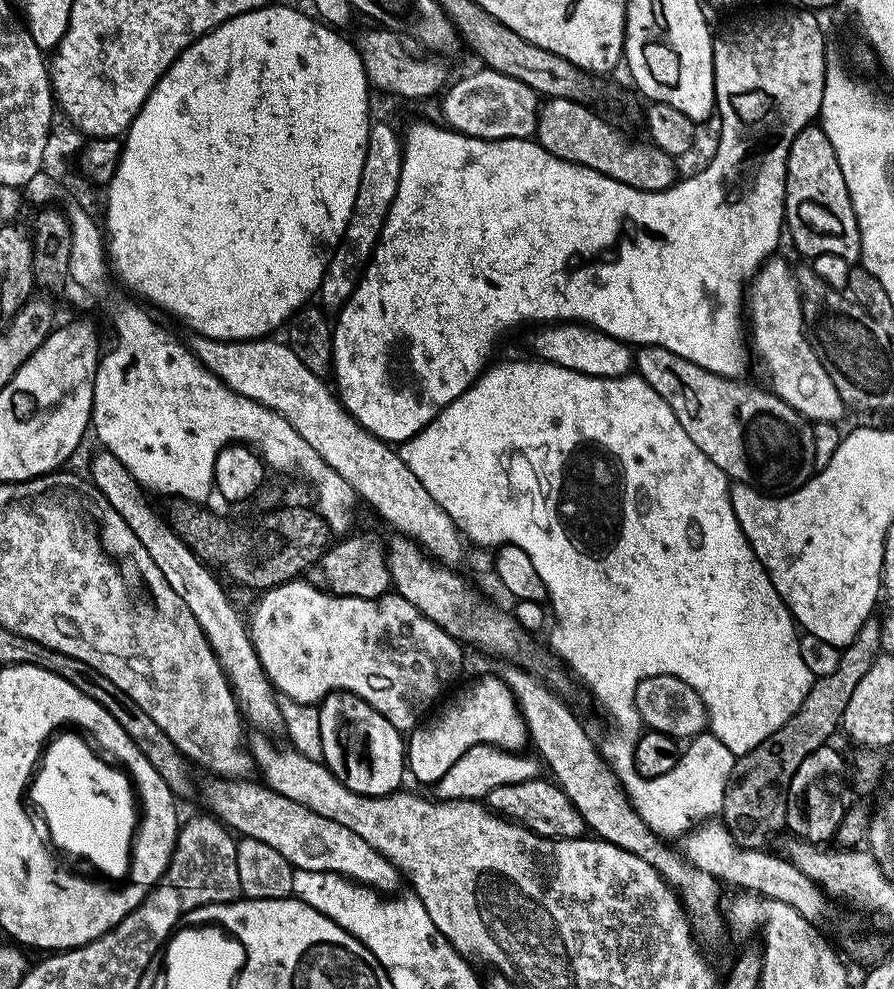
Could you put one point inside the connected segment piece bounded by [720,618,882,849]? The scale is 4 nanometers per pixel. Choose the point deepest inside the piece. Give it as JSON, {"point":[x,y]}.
{"point":[754,807]}

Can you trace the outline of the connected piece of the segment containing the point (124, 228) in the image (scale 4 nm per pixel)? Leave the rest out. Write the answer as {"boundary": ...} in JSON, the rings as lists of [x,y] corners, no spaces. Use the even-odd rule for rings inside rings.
{"boundary":[[[272,4],[262,8],[255,8],[246,14],[238,14],[226,22],[222,22],[213,32],[208,32],[202,38],[198,38],[187,50],[178,57],[162,74],[160,81],[154,86],[154,90],[146,98],[142,110],[134,118],[126,135],[122,140],[120,159],[115,161],[116,173],[107,181],[108,201],[104,204],[104,220],[102,216],[102,231],[106,237],[106,260],[111,271],[116,272],[116,276],[132,292],[137,292],[141,296],[141,301],[149,300],[156,308],[161,308],[164,312],[169,312],[172,316],[184,320],[184,324],[198,336],[214,338],[215,340],[258,340],[268,338],[273,335],[276,327],[287,325],[293,315],[309,303],[319,293],[320,284],[324,281],[324,272],[328,268],[329,255],[335,252],[342,234],[346,230],[346,222],[350,218],[350,210],[354,210],[354,198],[358,198],[358,178],[362,178],[362,162],[366,158],[366,142],[368,141],[368,92],[370,85],[368,75],[364,69],[364,63],[360,57],[360,49],[355,43],[352,44],[344,37],[343,31],[337,30],[327,23],[321,22],[315,15],[307,16],[304,12],[299,12],[296,8],[287,8],[284,4]]]}

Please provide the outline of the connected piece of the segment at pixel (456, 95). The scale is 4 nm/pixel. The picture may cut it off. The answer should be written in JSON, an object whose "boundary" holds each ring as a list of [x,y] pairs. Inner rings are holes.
{"boundary":[[[493,68],[479,71],[462,77],[457,84],[452,82],[447,85],[444,101],[440,104],[443,123],[455,132],[483,140],[526,140],[535,137],[536,113],[542,103],[537,92],[526,86],[526,82],[518,82],[518,78],[510,78]]]}

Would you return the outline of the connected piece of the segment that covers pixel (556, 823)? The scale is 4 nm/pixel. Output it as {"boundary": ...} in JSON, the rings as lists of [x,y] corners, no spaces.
{"boundary":[[[548,778],[494,786],[494,790],[487,794],[486,804],[496,815],[511,820],[513,824],[521,824],[523,828],[529,828],[539,836],[548,836],[552,840],[578,840],[586,832],[582,814],[578,814],[578,810],[570,802],[570,798],[566,798],[560,785]]]}

